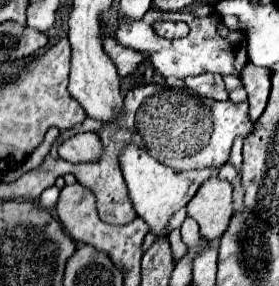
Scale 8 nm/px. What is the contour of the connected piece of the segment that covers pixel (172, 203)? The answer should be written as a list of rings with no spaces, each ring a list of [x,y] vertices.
[[[128,145],[124,149],[124,153],[120,155],[120,167],[124,173],[124,179],[128,183],[128,191],[130,191],[130,199],[134,203],[134,209],[138,213],[138,217],[142,217],[150,231],[154,233],[156,239],[166,239],[168,237],[168,223],[172,219],[172,215],[186,207],[190,203],[190,199],[198,193],[200,185],[210,179],[214,173],[217,173],[216,168],[198,169],[198,171],[174,171],[162,163],[158,163],[156,159],[152,159],[146,151]]]

